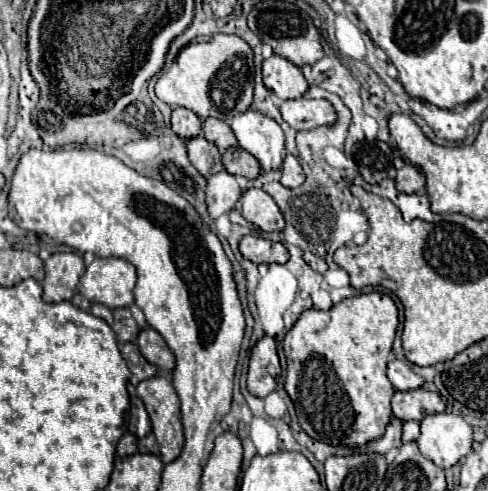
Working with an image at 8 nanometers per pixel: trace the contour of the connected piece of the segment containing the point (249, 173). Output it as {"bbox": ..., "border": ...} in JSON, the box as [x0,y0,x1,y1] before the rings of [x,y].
{"bbox":[223,147,261,179],"border":[[[231,147],[223,153],[223,165],[231,175],[243,175],[247,179],[257,179],[261,175],[259,161],[241,147]]]}

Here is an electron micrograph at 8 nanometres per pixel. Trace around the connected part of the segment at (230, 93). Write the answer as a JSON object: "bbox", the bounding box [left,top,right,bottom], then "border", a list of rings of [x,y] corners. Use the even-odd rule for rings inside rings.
{"bbox":[155,35,253,121],"border":[[[213,35],[191,41],[175,63],[159,77],[155,95],[175,107],[187,107],[201,119],[217,117],[231,121],[235,115],[245,113],[253,103],[253,49],[237,35]]]}

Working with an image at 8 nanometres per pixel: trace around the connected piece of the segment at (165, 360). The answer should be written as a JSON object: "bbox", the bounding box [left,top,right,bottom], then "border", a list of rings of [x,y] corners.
{"bbox":[137,327,175,371],"border":[[[151,327],[141,329],[141,333],[137,337],[137,345],[139,345],[143,357],[147,357],[147,361],[157,365],[159,369],[173,371],[175,357],[171,353],[171,349],[167,347],[165,339],[155,329],[151,329]]]}

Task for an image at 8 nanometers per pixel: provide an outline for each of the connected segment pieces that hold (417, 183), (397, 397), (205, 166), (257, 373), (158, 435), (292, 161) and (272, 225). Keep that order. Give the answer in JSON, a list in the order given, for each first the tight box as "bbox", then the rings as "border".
[{"bbox":[397,163,425,193],"border":[[[407,163],[403,169],[397,173],[397,189],[403,193],[419,193],[425,189],[425,175],[419,167]]]},{"bbox":[393,389,445,421],"border":[[[415,389],[415,391],[395,391],[393,395],[393,415],[403,421],[421,421],[425,415],[441,413],[445,411],[445,403],[441,401],[439,393],[427,391],[427,389]]]},{"bbox":[187,135,221,177],"border":[[[203,135],[189,139],[187,151],[189,151],[189,161],[203,177],[209,177],[221,169],[221,153],[217,145],[207,141]]]},{"bbox":[247,337,281,397],"border":[[[263,337],[253,349],[249,357],[249,373],[247,387],[255,397],[267,397],[277,387],[277,377],[281,375],[277,343],[273,337]]]},{"bbox":[137,377,183,463],"border":[[[151,377],[137,385],[137,395],[149,413],[153,435],[161,447],[161,459],[171,463],[183,449],[183,425],[179,413],[179,397],[165,377]]]},{"bbox":[281,155,305,189],"border":[[[287,155],[285,161],[283,161],[283,167],[281,167],[281,183],[289,189],[295,189],[299,187],[303,181],[305,181],[305,173],[301,169],[301,163],[297,157],[293,155]]]},{"bbox":[239,189,285,231],"border":[[[263,189],[243,191],[239,203],[243,217],[261,231],[283,231],[285,219],[277,203]]]}]

